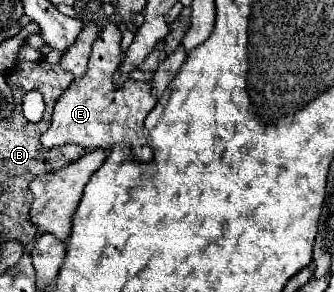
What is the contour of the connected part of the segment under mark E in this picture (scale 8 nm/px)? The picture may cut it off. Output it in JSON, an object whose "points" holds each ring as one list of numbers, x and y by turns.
{"points":[[108,23,100,37,92,45,88,69,84,77,72,81,72,85,58,97,54,113,52,113,52,125,46,133,42,133,42,145,46,149,52,149,56,145,64,143,76,143,84,147,86,151,96,149,108,149,120,143,126,143,132,151,132,157,138,163,148,163,152,159,152,149,144,139,144,119,156,105,156,99,148,91,148,83,128,79,120,89,114,89,112,75,120,67,120,39,122,33,114,23]]}

